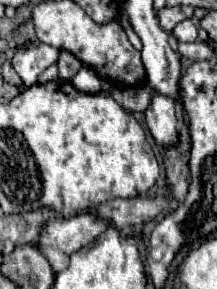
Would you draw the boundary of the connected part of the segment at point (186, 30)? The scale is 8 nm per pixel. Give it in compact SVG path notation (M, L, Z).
M183 20L173 28L173 36L179 42L195 42L197 40L197 28L191 20Z

